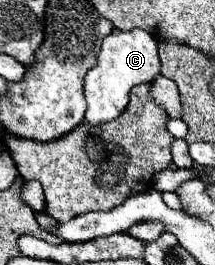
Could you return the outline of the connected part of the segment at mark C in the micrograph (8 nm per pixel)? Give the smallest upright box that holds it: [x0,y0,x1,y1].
[82,29,160,125]

